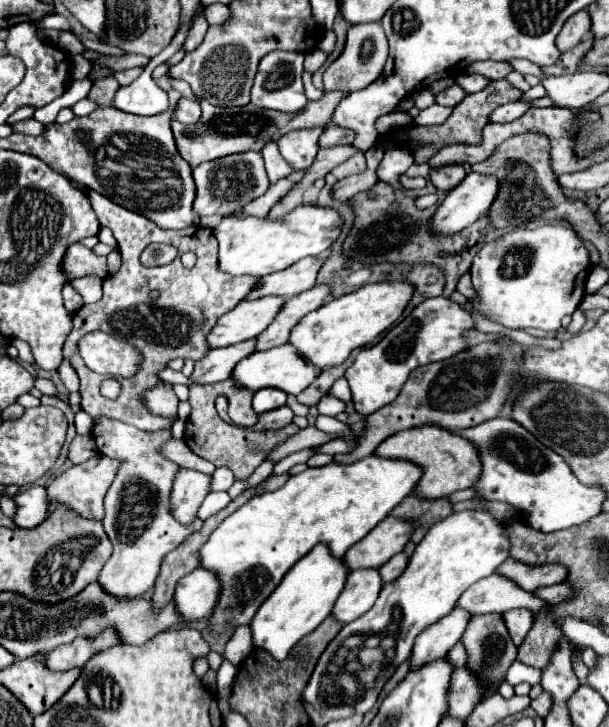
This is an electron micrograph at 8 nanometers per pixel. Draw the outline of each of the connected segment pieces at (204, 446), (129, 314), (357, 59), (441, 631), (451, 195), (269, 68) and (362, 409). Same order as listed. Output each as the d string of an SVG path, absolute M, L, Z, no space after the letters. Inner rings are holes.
M225 382L219 384L205 384L205 386L191 386L189 390L189 404L191 404L191 416L187 420L187 430L183 434L185 444L201 458L213 462L215 466L225 466L235 474L235 480L247 480L255 468L267 460L267 456L271 454L271 450L279 444L283 444L287 438L291 438L293 434L299 432L299 428L295 424L289 424L285 428L279 430L251 430L251 428L243 428L243 426L235 426L235 424L227 424L219 418L217 410L215 410L215 398L219 394L227 396L227 386Z
M89 192L89 202L93 212L97 214L97 220L101 226L107 226L113 230L113 236L119 240L119 252L123 256L123 266L117 274L107 276L103 280L103 298L95 304L85 304L81 310L73 316L73 330L65 342L63 356L71 360L73 368L77 370L81 378L81 408L89 416L109 416L115 420L121 420L125 424L137 426L139 430L157 432L157 430L171 430L173 420L163 416L153 416L153 412L147 412L141 392L145 388L153 388L159 380L159 372L167 368L167 364L175 358L183 360L201 360L205 352L209 352L209 346L205 344L207 334L213 330L215 322L229 310L233 310L241 300L247 298L247 294L257 286L259 276L229 276L227 272L219 272L217 268L217 238L213 236L211 228L203 226L189 226L181 230L165 230L153 224L149 218L131 212L127 208L121 208L119 204L107 200L99 192ZM151 242L165 242L173 244L179 254L171 264L145 268L139 260L141 252ZM183 252L195 252L197 264L193 268L185 268L181 264ZM151 290L159 290L161 296L157 300L151 300ZM93 330L107 332L119 340L131 342L137 346L143 354L143 366L135 378L119 378L121 382L121 394L117 400L109 400L101 396L101 382L105 376L95 374L89 370L79 356L77 342Z
M381 22L353 24L347 32L347 44L345 44L343 54L323 74L325 90L355 92L355 90L367 88L373 80L377 80L377 76L381 76L387 56L389 56L389 46L387 46L387 38L381 28Z
M453 608L449 616L443 616L441 620L437 620L437 624L425 628L425 632L421 632L421 636L417 636L415 640L411 654L411 670L415 670L419 664L423 666L435 658L447 656L449 650L461 640L461 634L465 632L469 618L469 612Z
M469 172L461 184L447 192L433 216L433 228L441 234L451 234L467 228L477 218L487 214L497 196L499 180L493 174Z
M275 50L263 56L257 68L255 84L251 88L251 102L257 104L259 108L273 108L281 112L297 112L305 108L307 96L303 92L303 82L301 82L303 58L305 56L301 52L283 52L283 50Z
M439 296L421 302L401 324L389 330L377 344L363 348L357 354L355 362L347 368L345 378L351 388L355 410L363 418L367 418L379 408L391 404L399 396L401 386L409 378L411 370L415 370L417 366L425 366L429 362L441 362L453 358L459 352L467 350L469 346L463 334L471 328L473 328L471 314L467 314L453 300Z

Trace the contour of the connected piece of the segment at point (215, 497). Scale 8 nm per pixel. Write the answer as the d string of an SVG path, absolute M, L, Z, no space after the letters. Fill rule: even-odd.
M209 492L209 494L205 496L205 500L203 500L197 516L199 516L201 520L207 520L209 516L217 514L219 510L223 510L229 502L231 502L231 498L229 498L227 492Z

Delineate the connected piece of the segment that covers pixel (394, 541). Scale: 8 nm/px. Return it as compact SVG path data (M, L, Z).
M387 516L363 540L353 544L353 548L349 548L343 560L349 570L381 568L391 556L403 552L413 532L413 524L409 524L407 520Z

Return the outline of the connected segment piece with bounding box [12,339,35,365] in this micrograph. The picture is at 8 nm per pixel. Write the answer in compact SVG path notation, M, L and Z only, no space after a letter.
M15 339L13 340L12 345L14 345L19 352L18 359L22 361L27 361L29 364L34 365L35 361L33 355L30 351L30 347L27 343L23 342L22 340Z

